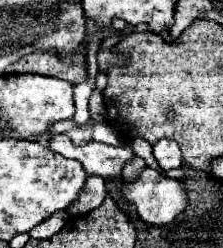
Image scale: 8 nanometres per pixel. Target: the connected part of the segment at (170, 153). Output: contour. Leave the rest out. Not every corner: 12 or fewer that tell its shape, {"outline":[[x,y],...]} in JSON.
{"outline":[[171,139],[153,145],[157,163],[169,171],[183,165],[181,149]]}

